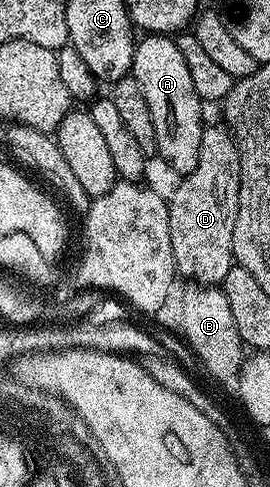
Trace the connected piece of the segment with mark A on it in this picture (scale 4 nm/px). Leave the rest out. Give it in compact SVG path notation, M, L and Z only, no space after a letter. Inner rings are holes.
M151 33L145 34L143 38L134 49L130 75L138 81L138 85L142 85L146 105L150 105L159 158L164 158L169 169L177 171L177 176L183 177L198 165L198 145L202 145L202 133L206 126L206 120L200 116L202 101L194 89L190 69L186 69L182 49L178 49L176 39Z

